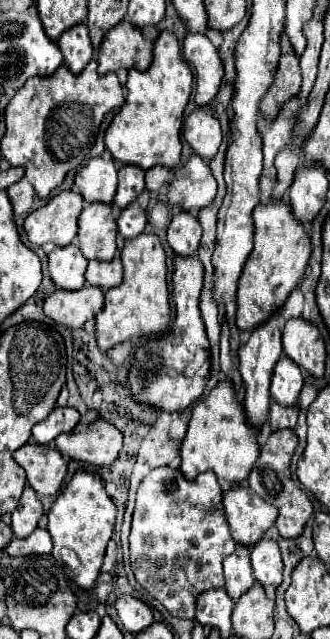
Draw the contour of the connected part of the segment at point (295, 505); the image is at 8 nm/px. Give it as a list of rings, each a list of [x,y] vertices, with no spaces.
[[[293,429],[273,431],[271,437],[261,447],[261,455],[259,455],[257,463],[253,465],[253,469],[249,473],[249,487],[261,499],[265,499],[267,503],[271,503],[271,505],[275,505],[279,509],[279,517],[275,521],[275,527],[279,529],[281,537],[299,537],[301,531],[303,531],[303,527],[305,527],[305,523],[309,521],[309,517],[313,513],[311,499],[291,479],[289,465],[291,465],[291,455],[295,451],[295,445],[297,445],[297,435],[295,435]]]

